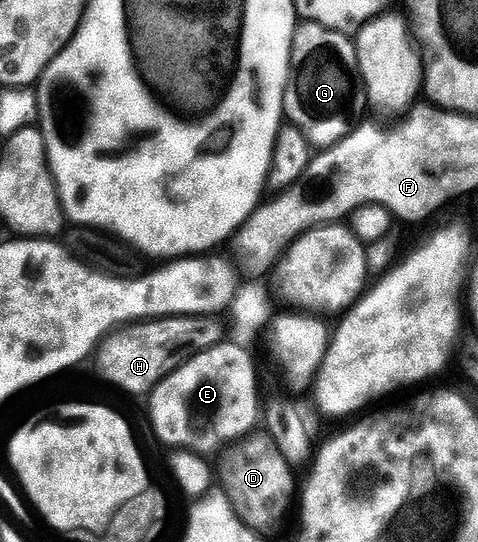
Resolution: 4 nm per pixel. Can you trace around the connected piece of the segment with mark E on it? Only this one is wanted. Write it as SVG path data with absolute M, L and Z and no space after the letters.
M221 342L210 350L199 352L164 379L150 393L147 401L148 416L152 419L152 428L156 431L157 438L162 443L169 444L169 449L184 449L205 458L212 458L219 448L227 449L257 431L262 420L260 376L256 373L256 360L248 352L249 349L243 344Z

